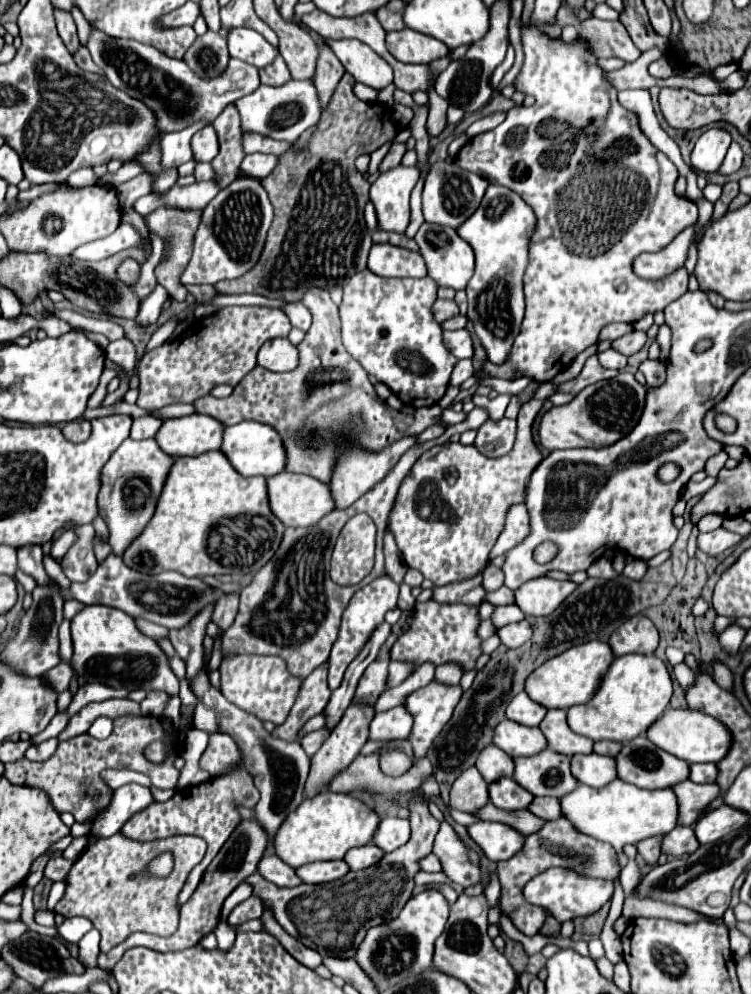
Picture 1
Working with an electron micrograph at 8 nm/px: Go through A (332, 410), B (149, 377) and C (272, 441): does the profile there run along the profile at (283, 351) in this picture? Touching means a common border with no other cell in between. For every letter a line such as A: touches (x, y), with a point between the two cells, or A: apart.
A: touches (285, 371)
B: touches (267, 341)
C: apart

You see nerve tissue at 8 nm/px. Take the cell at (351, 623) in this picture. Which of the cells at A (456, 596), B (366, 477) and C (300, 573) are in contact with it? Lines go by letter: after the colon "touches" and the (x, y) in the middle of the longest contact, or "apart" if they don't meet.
A: apart
B: apart
C: touches (345, 609)

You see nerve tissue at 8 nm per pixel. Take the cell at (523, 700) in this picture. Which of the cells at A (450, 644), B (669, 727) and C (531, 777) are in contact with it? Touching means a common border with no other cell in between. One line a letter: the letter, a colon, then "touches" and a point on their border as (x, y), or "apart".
A: apart
B: apart
C: apart

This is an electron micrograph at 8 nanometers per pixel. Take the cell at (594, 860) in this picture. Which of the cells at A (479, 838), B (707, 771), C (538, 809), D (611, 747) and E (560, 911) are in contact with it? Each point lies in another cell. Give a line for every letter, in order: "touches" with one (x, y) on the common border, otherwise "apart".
A: touches (514, 852)
B: apart
C: touches (553, 818)
D: apart
E: touches (564, 869)

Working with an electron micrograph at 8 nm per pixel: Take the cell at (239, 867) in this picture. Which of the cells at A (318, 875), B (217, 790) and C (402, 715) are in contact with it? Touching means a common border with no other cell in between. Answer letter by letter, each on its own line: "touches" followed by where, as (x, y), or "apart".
A: apart
B: touches (210, 862)
C: apart

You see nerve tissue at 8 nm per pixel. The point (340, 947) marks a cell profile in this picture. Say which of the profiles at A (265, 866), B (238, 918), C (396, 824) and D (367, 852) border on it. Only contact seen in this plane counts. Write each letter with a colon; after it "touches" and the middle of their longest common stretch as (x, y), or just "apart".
A: touches (275, 883)
B: touches (259, 899)
C: touches (407, 839)
D: touches (368, 866)

